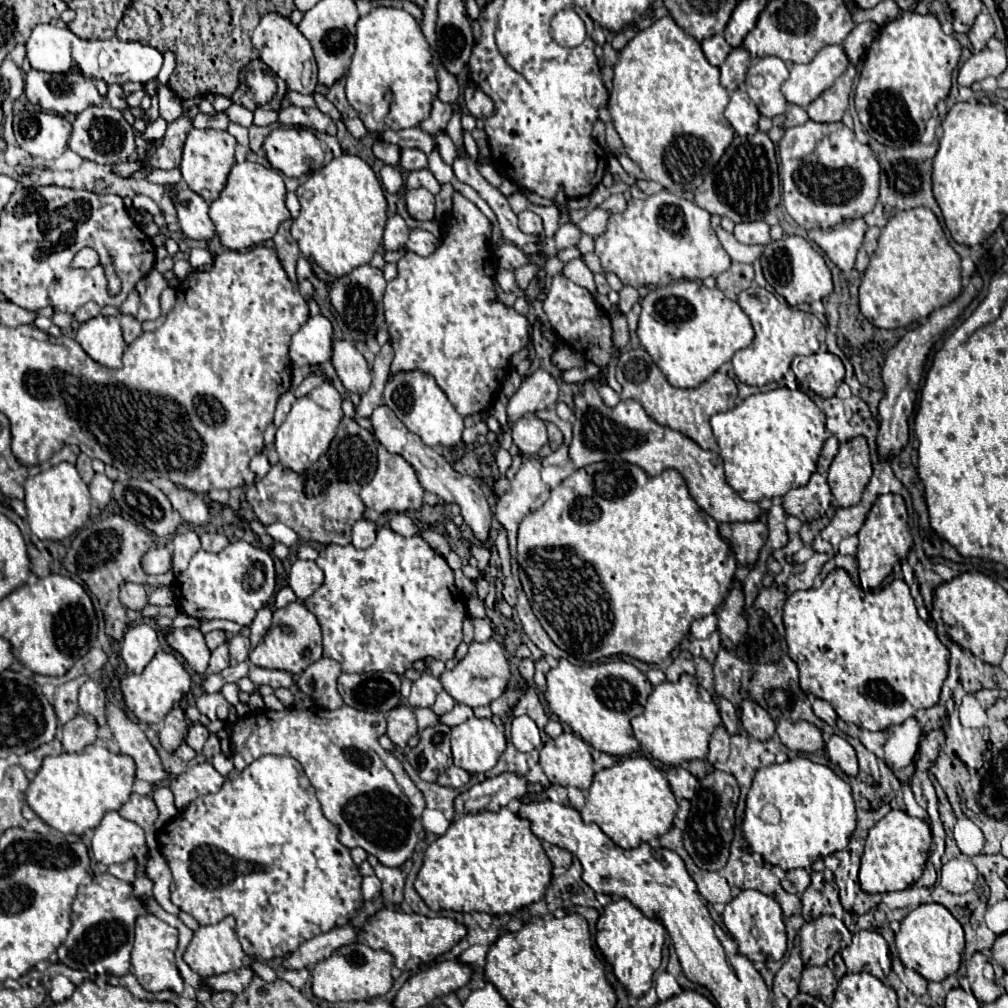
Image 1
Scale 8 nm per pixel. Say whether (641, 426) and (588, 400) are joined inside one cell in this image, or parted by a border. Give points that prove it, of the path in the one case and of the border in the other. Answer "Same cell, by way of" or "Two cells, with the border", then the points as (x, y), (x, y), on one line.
Same cell, by way of (615, 416)

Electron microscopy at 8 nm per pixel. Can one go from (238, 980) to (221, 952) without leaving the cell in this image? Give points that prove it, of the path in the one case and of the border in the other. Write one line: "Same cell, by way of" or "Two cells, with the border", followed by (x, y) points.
Two cells, with the border (202, 977), (210, 977), (214, 974), (225, 974), (226, 972), (239, 970), (240, 968), (242, 968), (243, 965), (247, 963)

